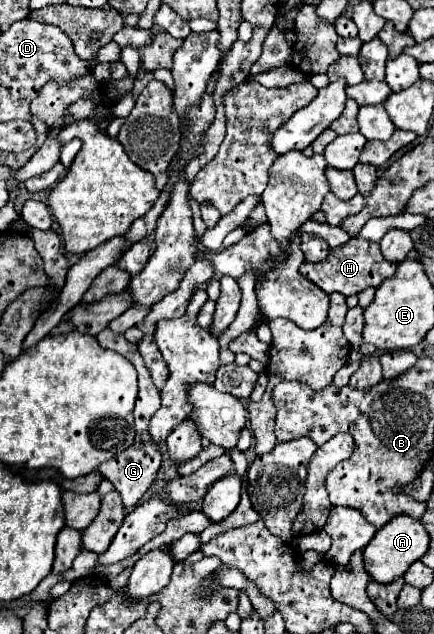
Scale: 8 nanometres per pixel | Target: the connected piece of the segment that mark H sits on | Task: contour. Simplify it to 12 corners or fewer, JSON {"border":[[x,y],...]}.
{"border":[[350,239],[300,273],[324,293],[356,295],[392,277],[378,243]]}

